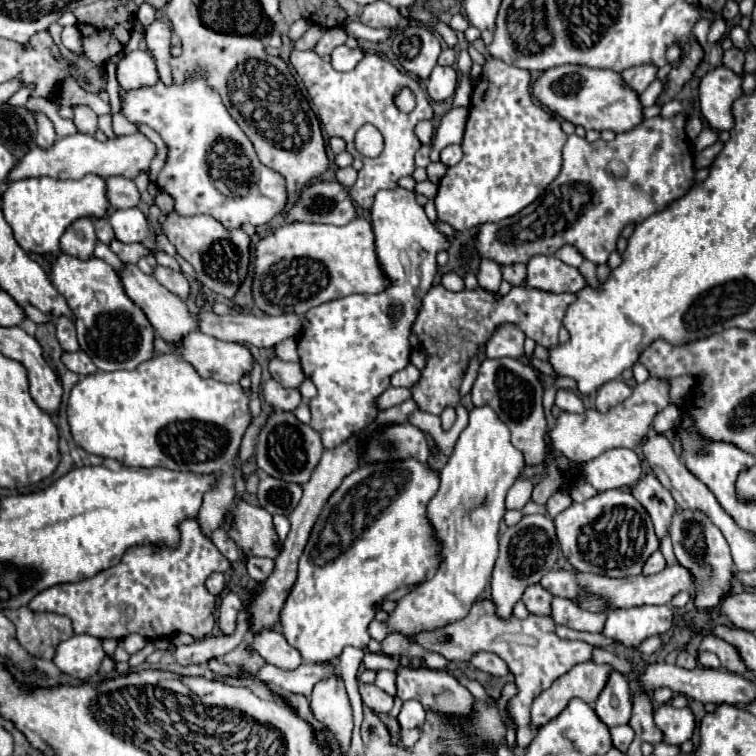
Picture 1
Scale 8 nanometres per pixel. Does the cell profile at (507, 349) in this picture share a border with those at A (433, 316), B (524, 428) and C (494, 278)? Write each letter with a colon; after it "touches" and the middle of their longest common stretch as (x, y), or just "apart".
A: touches (504, 323)
B: touches (503, 357)
C: apart

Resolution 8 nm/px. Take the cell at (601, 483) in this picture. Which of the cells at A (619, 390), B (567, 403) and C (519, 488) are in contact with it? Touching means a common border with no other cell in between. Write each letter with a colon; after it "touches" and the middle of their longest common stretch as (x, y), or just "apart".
A: apart
B: apart
C: apart

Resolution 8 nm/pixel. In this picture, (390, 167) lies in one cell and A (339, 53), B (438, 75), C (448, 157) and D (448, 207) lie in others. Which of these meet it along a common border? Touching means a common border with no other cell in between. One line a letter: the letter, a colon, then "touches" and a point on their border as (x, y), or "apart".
A: touches (347, 70)
B: touches (426, 92)
C: apart
D: apart

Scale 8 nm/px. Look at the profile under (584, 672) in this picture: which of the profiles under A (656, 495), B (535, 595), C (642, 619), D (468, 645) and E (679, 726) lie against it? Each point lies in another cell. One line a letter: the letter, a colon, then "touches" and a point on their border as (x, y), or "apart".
A: apart
B: apart
C: apart
D: touches (549, 687)
E: apart

